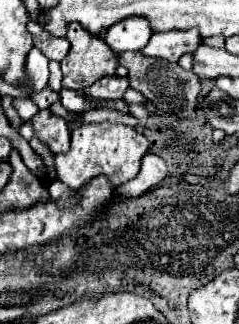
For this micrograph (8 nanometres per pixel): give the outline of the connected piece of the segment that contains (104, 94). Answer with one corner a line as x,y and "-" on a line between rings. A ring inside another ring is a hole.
107,76
103,80
97,80
95,84
91,84
91,88
85,88
83,94
95,98
95,100
121,100
123,92
129,88
129,80
127,78
119,78
119,76

